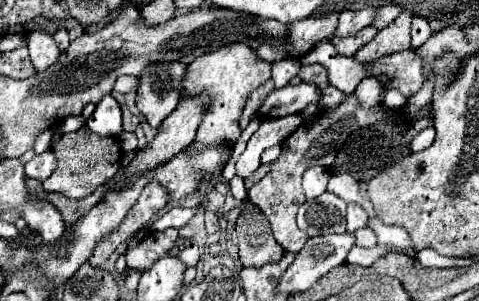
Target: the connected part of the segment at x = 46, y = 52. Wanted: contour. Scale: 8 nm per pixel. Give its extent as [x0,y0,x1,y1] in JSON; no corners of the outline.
[28,29,60,71]

